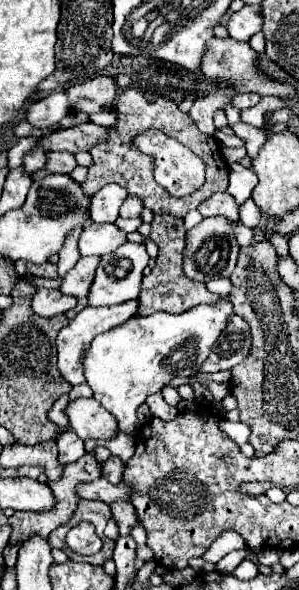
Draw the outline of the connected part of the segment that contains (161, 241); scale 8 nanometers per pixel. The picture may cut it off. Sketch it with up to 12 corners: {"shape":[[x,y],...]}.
{"shape":[[154,214],[158,258],[138,314],[180,314],[220,300],[182,272],[184,224]]}

